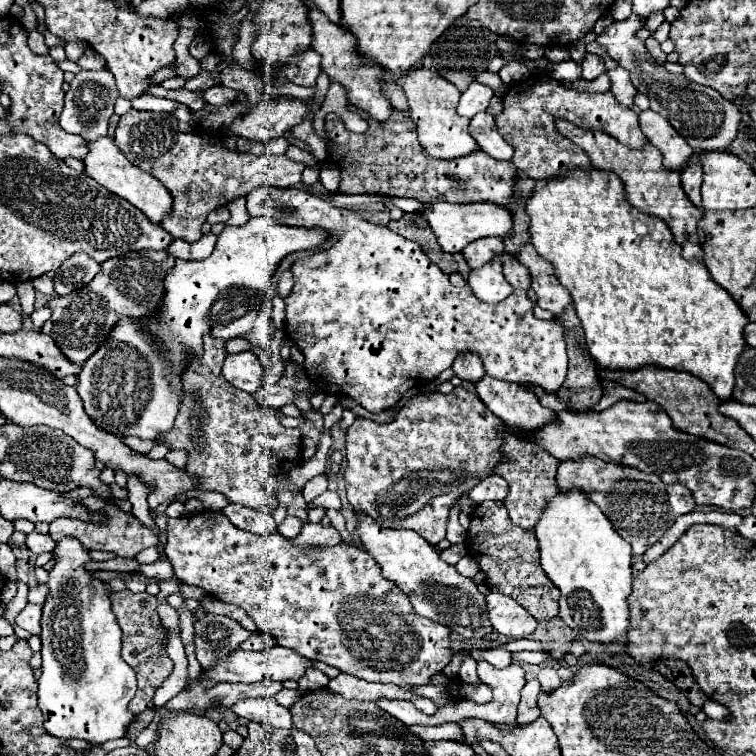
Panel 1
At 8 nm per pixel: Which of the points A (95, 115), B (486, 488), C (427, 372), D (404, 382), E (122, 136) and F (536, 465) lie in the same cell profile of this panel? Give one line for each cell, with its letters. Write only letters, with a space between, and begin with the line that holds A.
A
B
C D
E
F

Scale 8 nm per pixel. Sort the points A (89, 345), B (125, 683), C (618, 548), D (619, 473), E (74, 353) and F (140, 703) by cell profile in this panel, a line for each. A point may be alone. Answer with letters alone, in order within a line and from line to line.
A E
B
C
D
F

